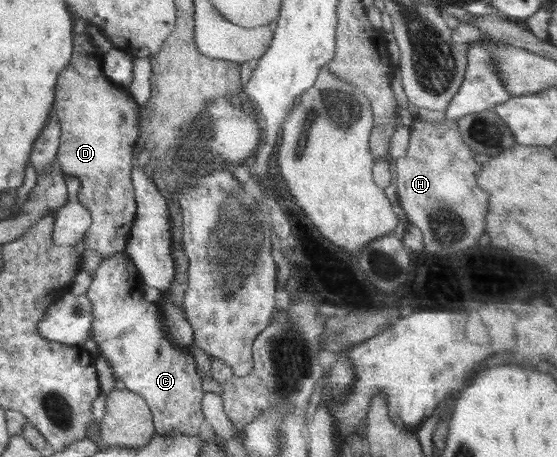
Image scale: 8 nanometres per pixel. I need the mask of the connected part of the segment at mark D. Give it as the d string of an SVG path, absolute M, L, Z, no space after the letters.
M75 34L75 52L68 68L60 73L55 94L56 115L62 125L61 143L57 162L64 173L76 178L80 184L79 199L82 206L92 213L92 226L85 234L86 248L96 250L103 258L123 252L131 239L131 230L135 226L137 200L133 184L132 158L135 159L135 147L140 139L141 106L132 98L128 89L117 85L103 71L104 50L93 44L90 35Z

